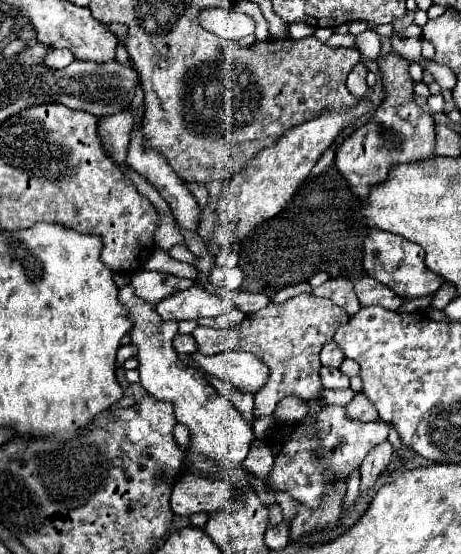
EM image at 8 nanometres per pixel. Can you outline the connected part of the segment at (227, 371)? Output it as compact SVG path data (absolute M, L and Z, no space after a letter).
M194 351L192 359L206 373L212 373L224 381L230 381L242 393L256 393L268 381L268 367L250 353L202 355Z

